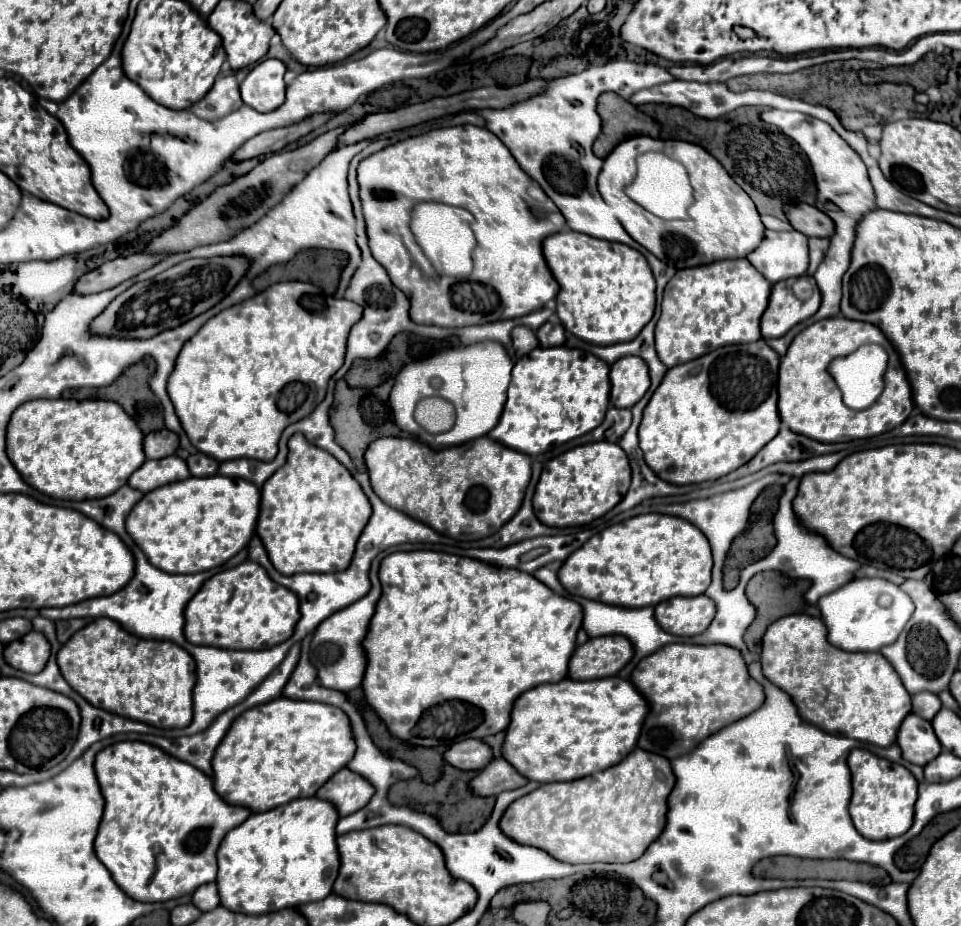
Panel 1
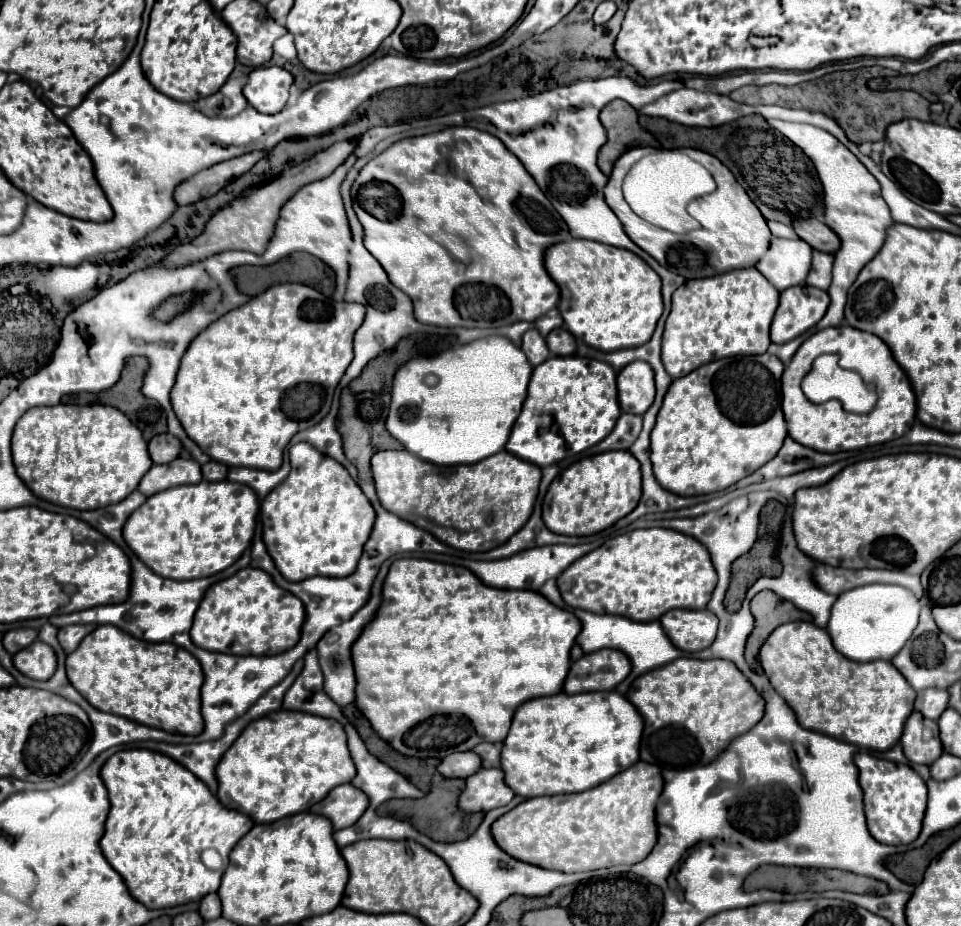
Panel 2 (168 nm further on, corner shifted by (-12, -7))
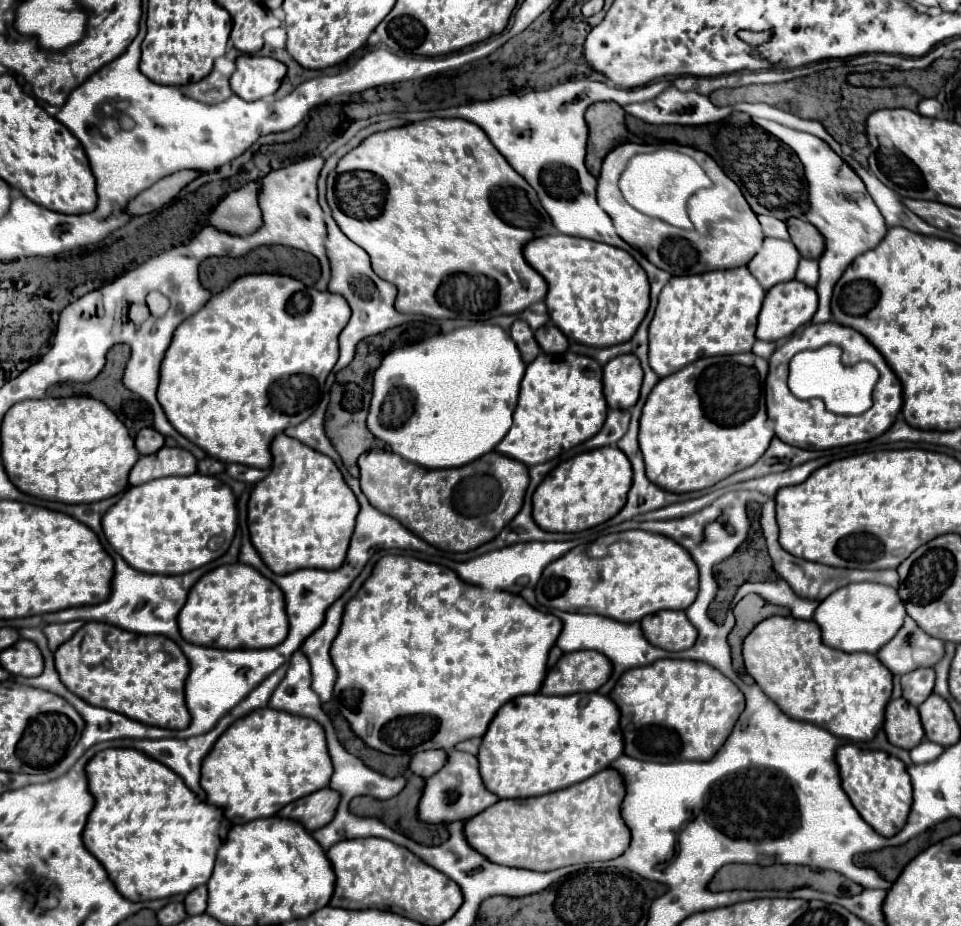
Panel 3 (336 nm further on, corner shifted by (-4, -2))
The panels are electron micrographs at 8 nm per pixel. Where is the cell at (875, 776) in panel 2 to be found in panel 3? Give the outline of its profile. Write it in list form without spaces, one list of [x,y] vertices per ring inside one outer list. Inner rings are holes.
[[[842,744],[836,750],[836,764],[842,788],[858,814],[882,836],[894,836],[906,824],[912,806],[912,784],[904,762],[884,750],[862,750],[854,744]]]

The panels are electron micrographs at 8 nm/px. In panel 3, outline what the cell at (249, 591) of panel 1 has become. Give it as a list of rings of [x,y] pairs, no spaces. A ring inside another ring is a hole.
[[[226,564],[220,566],[208,574],[204,574],[194,588],[188,592],[188,600],[182,606],[178,614],[178,628],[182,638],[186,642],[198,644],[198,646],[214,646],[214,648],[272,648],[278,646],[288,636],[288,616],[284,610],[284,596],[278,590],[278,586],[264,578],[256,568],[250,568],[248,564]]]

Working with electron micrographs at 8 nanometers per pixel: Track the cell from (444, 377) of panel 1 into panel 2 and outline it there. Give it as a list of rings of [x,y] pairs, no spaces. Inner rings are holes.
[[[484,337],[462,347],[442,351],[436,357],[410,359],[394,377],[386,429],[406,447],[406,451],[424,461],[436,465],[478,463],[504,449],[526,399],[530,375],[532,365],[526,361],[526,355],[506,337]]]

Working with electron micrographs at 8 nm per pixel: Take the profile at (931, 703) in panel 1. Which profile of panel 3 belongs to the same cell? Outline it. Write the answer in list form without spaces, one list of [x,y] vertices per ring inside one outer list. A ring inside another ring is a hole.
[[[916,668],[914,672],[908,672],[900,678],[902,684],[902,698],[906,698],[910,704],[920,706],[934,688],[934,670],[932,668]]]

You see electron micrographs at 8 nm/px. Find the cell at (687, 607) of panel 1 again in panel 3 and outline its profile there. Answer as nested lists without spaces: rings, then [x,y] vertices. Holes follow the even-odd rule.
[[[660,610],[656,614],[644,616],[640,620],[640,626],[646,640],[652,646],[658,646],[668,652],[688,650],[698,638],[696,628],[692,626],[692,622],[686,618],[682,610],[680,612]]]

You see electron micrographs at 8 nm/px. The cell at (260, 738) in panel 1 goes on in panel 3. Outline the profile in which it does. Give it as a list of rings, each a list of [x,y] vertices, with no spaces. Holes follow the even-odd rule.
[[[254,710],[234,722],[208,752],[202,762],[200,784],[206,792],[206,802],[218,806],[232,824],[244,824],[258,818],[270,818],[286,804],[328,786],[332,776],[332,762],[326,748],[326,736],[318,722],[312,718],[294,716],[280,710]]]

